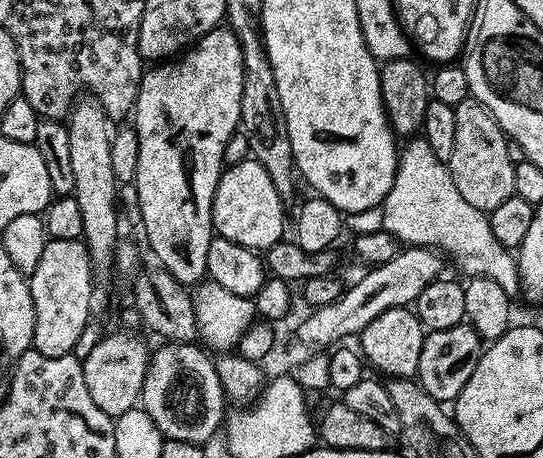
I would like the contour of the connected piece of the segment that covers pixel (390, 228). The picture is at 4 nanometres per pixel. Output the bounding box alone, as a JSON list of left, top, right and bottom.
[381,138,520,294]

